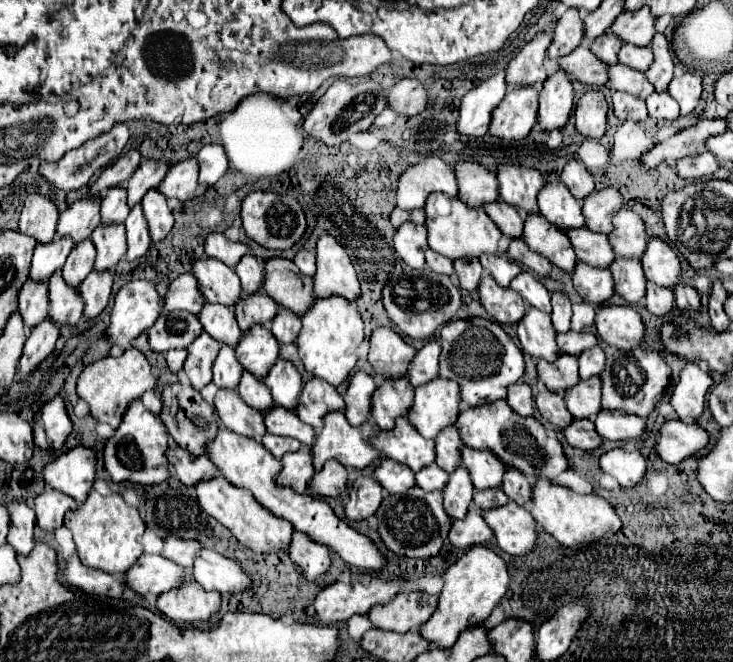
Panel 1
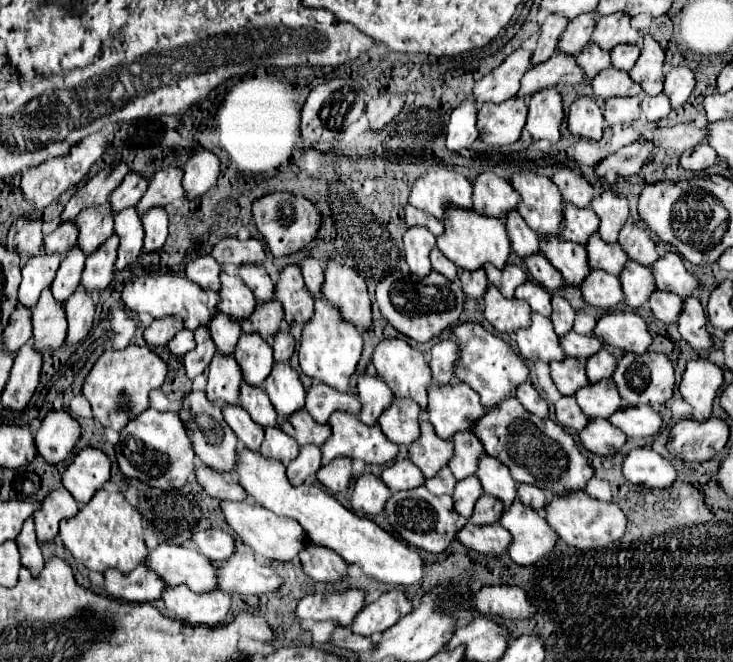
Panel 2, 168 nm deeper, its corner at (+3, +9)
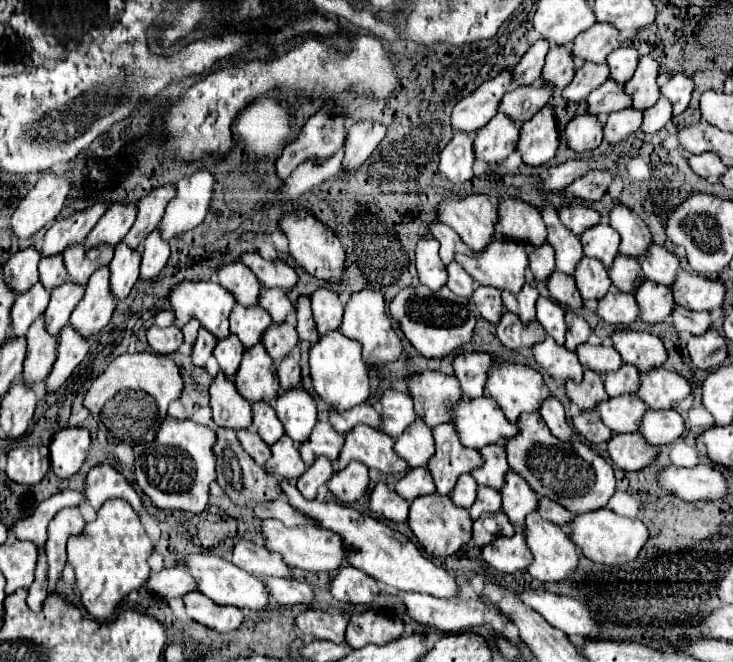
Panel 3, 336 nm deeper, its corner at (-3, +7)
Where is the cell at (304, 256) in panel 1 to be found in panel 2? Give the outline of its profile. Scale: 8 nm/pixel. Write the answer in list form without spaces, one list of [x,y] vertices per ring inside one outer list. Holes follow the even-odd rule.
[[[308,255],[308,257],[304,257],[302,259],[302,275],[304,275],[304,281],[306,281],[306,287],[312,291],[312,295],[314,295],[314,299],[318,299],[320,295],[320,287],[322,287],[322,281],[324,281],[324,277],[322,277],[322,267],[320,267],[320,263],[318,263],[318,259],[314,259],[312,255]]]

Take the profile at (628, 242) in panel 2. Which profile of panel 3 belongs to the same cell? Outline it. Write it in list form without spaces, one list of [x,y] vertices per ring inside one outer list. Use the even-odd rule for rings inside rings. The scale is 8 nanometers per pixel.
[[[652,245],[650,255],[642,257],[638,261],[642,265],[646,279],[668,285],[668,287],[672,287],[678,271],[680,271],[680,259],[674,253],[670,253],[666,247],[660,247],[660,245]]]

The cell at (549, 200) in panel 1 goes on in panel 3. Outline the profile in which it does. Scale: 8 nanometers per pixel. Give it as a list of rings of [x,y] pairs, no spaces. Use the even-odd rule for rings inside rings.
[[[602,221],[596,227],[584,231],[584,235],[580,237],[580,241],[582,241],[586,257],[602,261],[606,269],[612,267],[612,263],[614,263],[614,259],[618,255],[620,235],[608,223]]]

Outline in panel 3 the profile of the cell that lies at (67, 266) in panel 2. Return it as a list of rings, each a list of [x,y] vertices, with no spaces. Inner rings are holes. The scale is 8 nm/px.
[[[64,283],[60,287],[56,287],[50,295],[50,303],[48,309],[44,313],[44,323],[46,323],[46,331],[54,337],[60,335],[60,329],[68,323],[70,313],[74,311],[74,307],[80,303],[82,295],[84,295],[86,287],[78,287],[74,283]]]

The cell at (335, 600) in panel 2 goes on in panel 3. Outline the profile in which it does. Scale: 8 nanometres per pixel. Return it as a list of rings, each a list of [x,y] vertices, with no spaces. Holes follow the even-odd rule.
[[[306,609],[296,617],[296,627],[304,635],[314,635],[320,641],[332,641],[332,643],[344,643],[346,625],[348,625],[346,617],[334,611]]]

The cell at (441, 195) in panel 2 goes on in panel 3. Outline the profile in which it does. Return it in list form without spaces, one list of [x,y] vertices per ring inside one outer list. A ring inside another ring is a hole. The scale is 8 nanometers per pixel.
[[[466,195],[462,199],[450,197],[448,201],[444,201],[438,207],[438,217],[440,217],[442,223],[446,223],[448,227],[452,227],[460,235],[460,239],[474,253],[482,253],[486,249],[486,245],[490,245],[490,241],[494,239],[494,227],[498,223],[498,211],[490,203],[490,199],[484,197],[484,195]]]

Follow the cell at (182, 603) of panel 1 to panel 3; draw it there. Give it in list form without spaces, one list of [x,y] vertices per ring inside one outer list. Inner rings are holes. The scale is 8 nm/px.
[[[192,591],[184,597],[186,613],[190,619],[218,631],[218,633],[230,633],[238,629],[244,621],[244,615],[238,607],[230,605],[218,605],[212,599],[206,599],[200,591]]]

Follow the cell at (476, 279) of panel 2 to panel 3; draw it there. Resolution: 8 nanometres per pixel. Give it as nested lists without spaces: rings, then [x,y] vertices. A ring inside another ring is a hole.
[[[476,287],[474,295],[472,295],[480,315],[490,321],[492,325],[498,325],[498,319],[502,317],[502,299],[500,299],[500,291],[496,291],[494,287]]]

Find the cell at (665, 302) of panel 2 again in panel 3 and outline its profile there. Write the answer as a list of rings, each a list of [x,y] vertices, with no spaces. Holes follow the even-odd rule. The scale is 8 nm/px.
[[[676,307],[672,313],[672,321],[676,331],[690,333],[690,335],[704,335],[712,327],[710,313],[706,311],[690,311],[684,307]]]

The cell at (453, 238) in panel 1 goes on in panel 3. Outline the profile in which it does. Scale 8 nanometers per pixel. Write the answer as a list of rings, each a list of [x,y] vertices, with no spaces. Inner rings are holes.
[[[494,239],[486,251],[476,253],[472,259],[456,255],[456,261],[478,285],[496,287],[500,291],[506,289],[516,295],[524,285],[528,253],[524,243],[502,243]]]

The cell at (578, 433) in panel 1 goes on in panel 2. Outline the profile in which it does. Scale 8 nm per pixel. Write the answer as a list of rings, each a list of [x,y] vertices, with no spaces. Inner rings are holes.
[[[590,417],[586,429],[578,433],[582,447],[598,455],[614,455],[626,441],[626,435],[602,417]]]

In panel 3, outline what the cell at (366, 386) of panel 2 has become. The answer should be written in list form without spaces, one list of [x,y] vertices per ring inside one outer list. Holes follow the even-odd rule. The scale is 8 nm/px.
[[[386,391],[380,399],[384,413],[382,413],[382,431],[388,433],[390,437],[398,437],[402,435],[402,431],[406,431],[406,427],[410,423],[414,423],[416,411],[414,411],[414,401],[410,401],[408,393],[400,393],[400,391]]]

